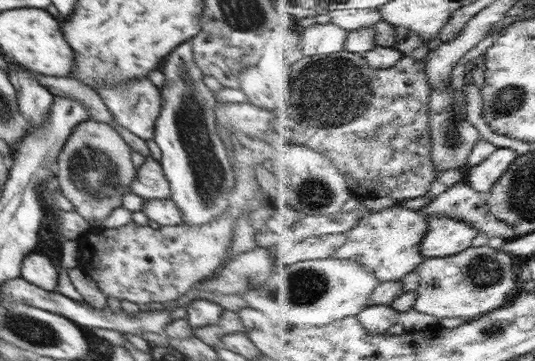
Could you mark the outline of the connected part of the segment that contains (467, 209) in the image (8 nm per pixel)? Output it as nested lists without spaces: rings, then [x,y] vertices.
[[[469,180],[448,188],[429,206],[425,206],[421,213],[427,217],[427,220],[431,215],[449,215],[455,219],[465,219],[490,237],[499,236],[508,240],[518,236],[517,230],[509,222],[497,218],[491,205],[485,201],[485,196]]]

